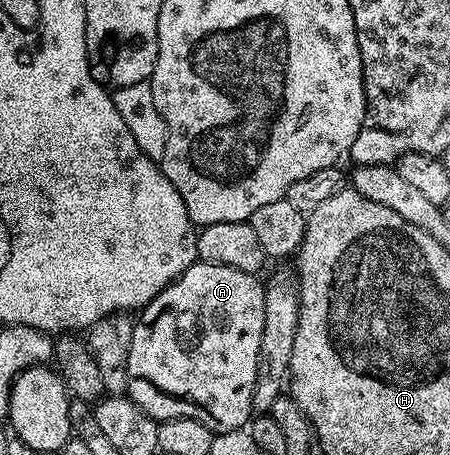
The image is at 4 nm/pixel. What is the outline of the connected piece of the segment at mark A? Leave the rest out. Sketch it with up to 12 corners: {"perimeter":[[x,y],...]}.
{"perimeter":[[196,261],[138,312],[127,398],[253,418],[264,284]]}

